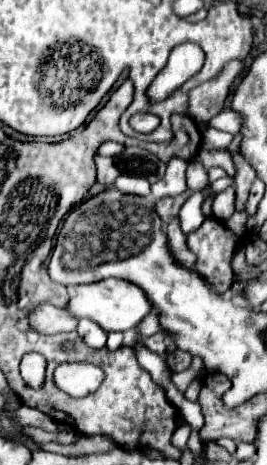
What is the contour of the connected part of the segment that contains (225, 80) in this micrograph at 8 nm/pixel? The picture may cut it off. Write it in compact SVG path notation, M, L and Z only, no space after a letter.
M230 62L222 68L222 72L216 78L192 88L190 102L188 102L188 114L194 116L196 122L200 122L200 120L208 122L210 118L214 118L222 110L234 82L242 74L244 74L244 70L240 68L240 64Z

